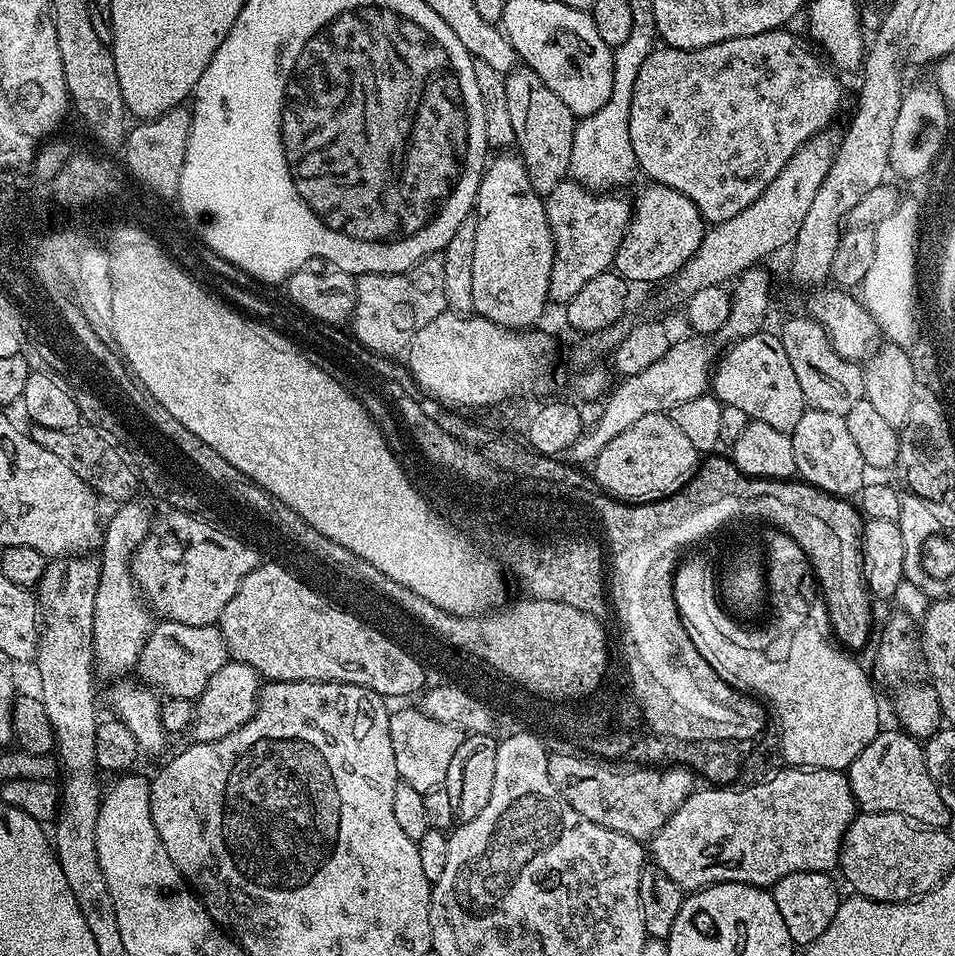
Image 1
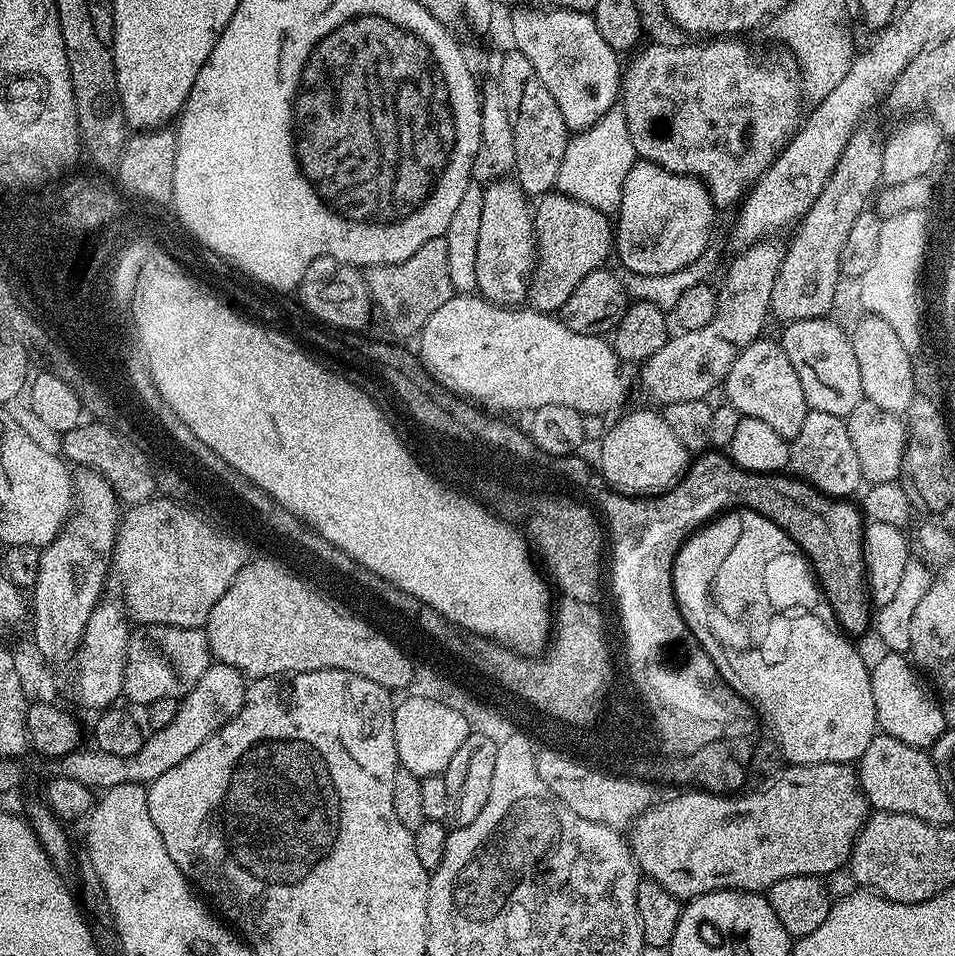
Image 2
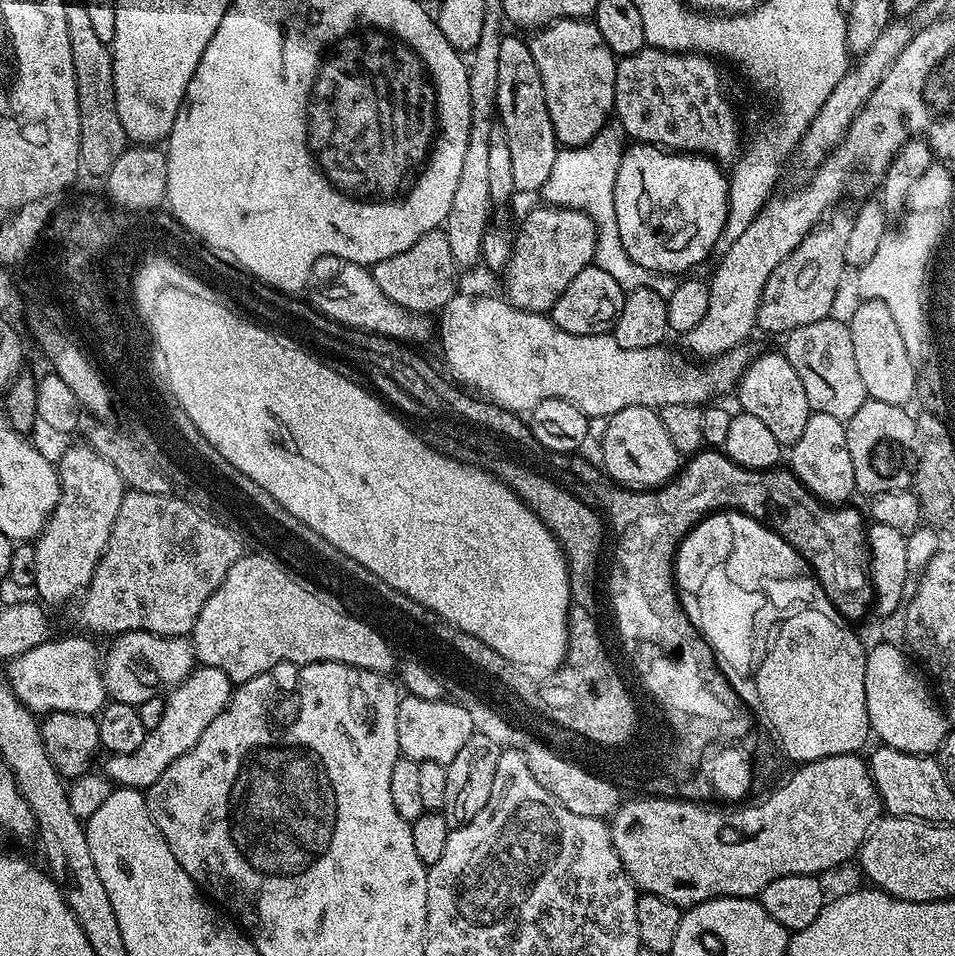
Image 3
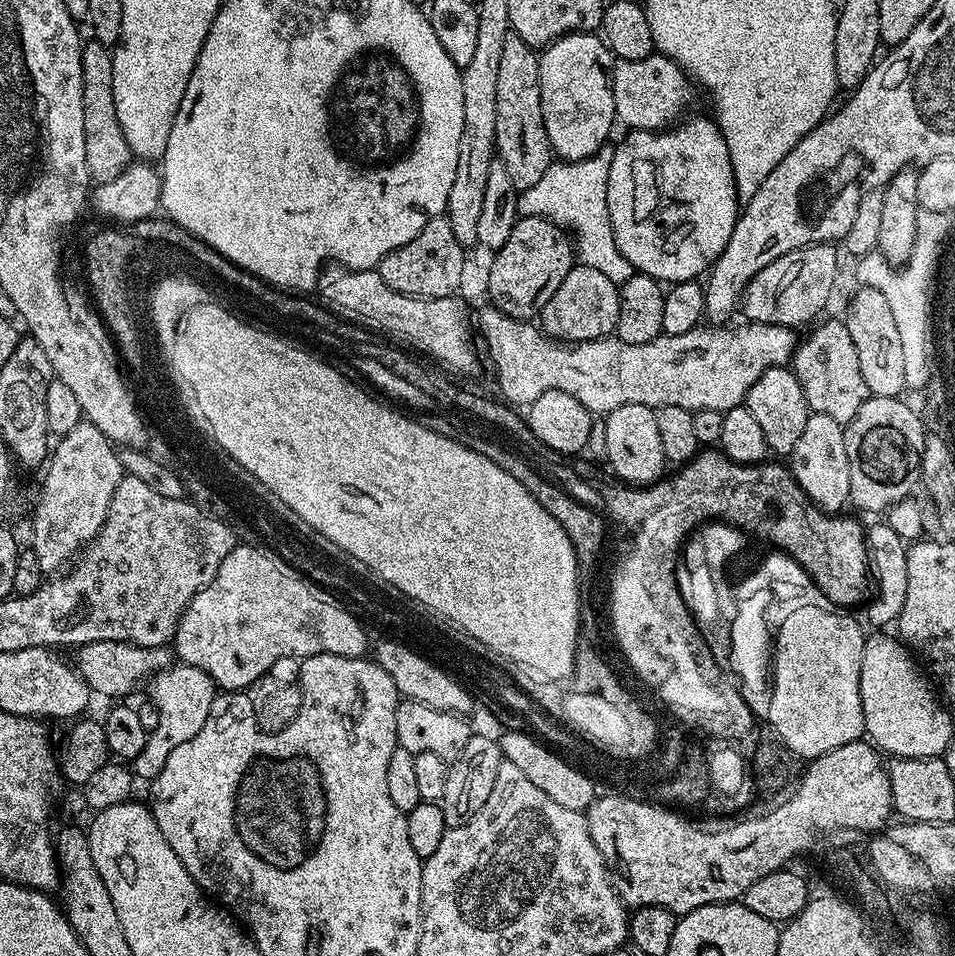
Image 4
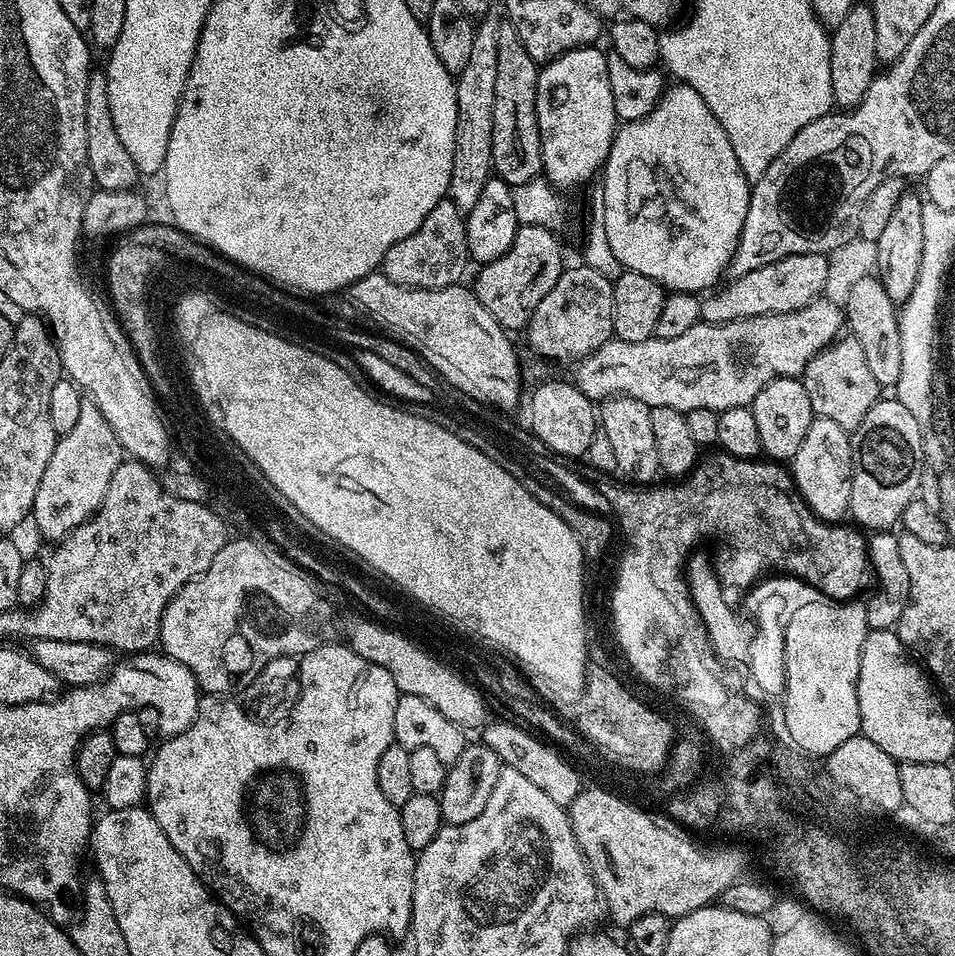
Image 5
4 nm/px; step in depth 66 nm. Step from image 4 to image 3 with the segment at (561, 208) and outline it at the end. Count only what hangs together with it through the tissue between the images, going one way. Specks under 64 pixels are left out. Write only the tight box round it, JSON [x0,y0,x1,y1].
[540,124,679,299]

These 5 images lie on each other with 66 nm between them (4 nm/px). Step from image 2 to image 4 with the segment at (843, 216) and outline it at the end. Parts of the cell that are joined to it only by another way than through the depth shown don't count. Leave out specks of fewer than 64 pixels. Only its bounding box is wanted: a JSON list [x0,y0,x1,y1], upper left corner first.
[743,242,842,330]

